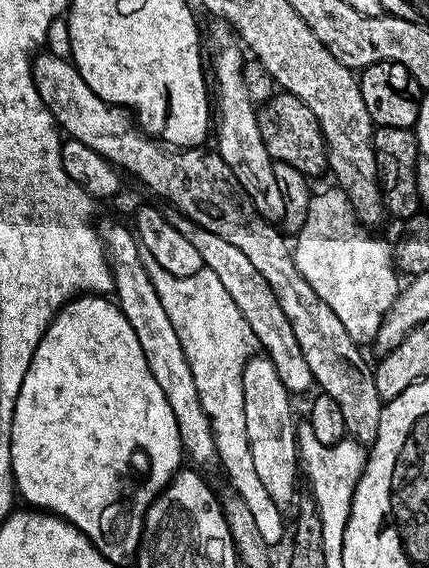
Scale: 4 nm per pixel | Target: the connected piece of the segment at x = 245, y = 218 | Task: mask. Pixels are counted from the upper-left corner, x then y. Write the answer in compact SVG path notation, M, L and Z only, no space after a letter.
M48 51L40 52L32 60L31 74L37 87L37 95L41 95L41 103L45 103L45 107L53 115L55 124L70 140L85 143L85 147L93 147L97 155L101 155L112 165L120 167L125 173L126 171L133 173L151 192L156 193L161 200L168 201L174 212L205 227L205 231L213 231L213 235L221 235L221 239L233 243L233 247L237 247L237 251L242 251L249 258L249 263L253 263L253 267L257 267L257 271L265 275L269 287L273 287L273 295L277 295L277 303L281 303L281 311L285 311L285 319L289 319L289 327L293 327L293 335L297 335L301 355L305 355L305 363L309 363L309 371L313 375L315 385L327 393L329 399L337 403L337 407L341 407L347 437L364 447L370 447L377 439L377 427L385 404L375 386L374 368L370 364L367 366L367 361L363 358L364 350L349 337L341 320L337 319L337 315L329 309L325 300L313 291L313 287L305 281L305 277L297 269L292 246L286 241L288 238L272 222L266 221L257 211L257 207L253 207L249 195L245 195L241 183L237 183L233 171L229 171L225 159L221 159L218 151L211 150L210 153L207 147L168 147L156 138L148 137L133 120L130 112L102 101L93 91L93 87L89 87L89 83L81 79L74 64L66 57L58 57Z

